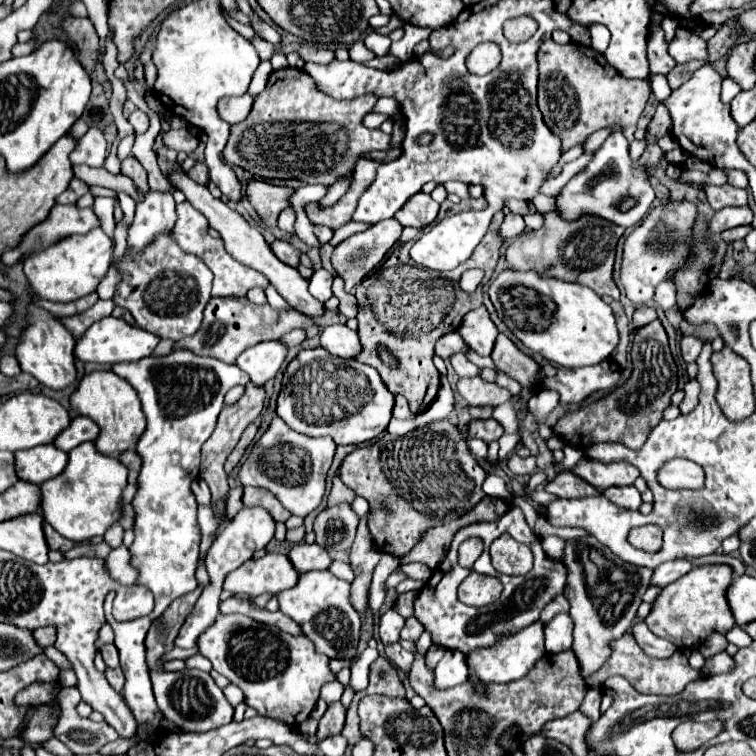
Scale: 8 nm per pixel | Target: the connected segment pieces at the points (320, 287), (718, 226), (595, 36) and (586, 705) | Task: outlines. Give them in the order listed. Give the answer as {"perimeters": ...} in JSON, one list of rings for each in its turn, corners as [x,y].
{"perimeters":[[[[317,270],[313,276],[311,276],[311,284],[309,284],[309,292],[311,296],[315,296],[317,300],[321,302],[327,302],[333,292],[331,292],[331,282],[333,282],[333,274],[327,272],[327,270]]],[[[749,206],[723,208],[723,210],[715,212],[715,216],[711,220],[709,234],[713,236],[715,232],[723,232],[723,230],[729,230],[729,228],[735,228],[735,226],[745,226],[745,224],[751,224],[751,222],[753,222],[753,212],[751,212]]],[[[599,23],[591,25],[589,30],[592,38],[592,48],[599,50],[599,53],[603,54],[610,42],[609,30],[604,25]]],[[[589,687],[589,694],[585,696],[585,700],[583,700],[583,704],[581,704],[581,712],[585,712],[589,718],[591,718],[591,722],[595,722],[601,714],[599,714],[599,702],[601,702],[601,690],[599,688]]]]}

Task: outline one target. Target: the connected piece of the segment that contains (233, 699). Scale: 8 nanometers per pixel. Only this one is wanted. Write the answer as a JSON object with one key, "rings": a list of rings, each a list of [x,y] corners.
{"rings":[[[229,684],[227,688],[223,688],[223,694],[231,706],[237,706],[239,702],[243,702],[243,692],[235,684]]]}

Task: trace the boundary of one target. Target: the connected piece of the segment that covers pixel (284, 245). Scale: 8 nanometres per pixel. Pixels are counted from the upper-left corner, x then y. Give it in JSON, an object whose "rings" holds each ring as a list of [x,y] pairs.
{"rings":[[[275,240],[271,242],[271,250],[275,252],[275,256],[285,262],[287,266],[297,266],[299,264],[299,250],[293,248],[289,242],[283,242],[283,240]]]}

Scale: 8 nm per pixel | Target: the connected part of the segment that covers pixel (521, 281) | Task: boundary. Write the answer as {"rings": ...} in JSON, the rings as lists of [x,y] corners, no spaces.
{"rings":[[[505,268],[491,284],[489,298],[505,326],[531,352],[567,368],[593,366],[611,356],[619,342],[611,308],[591,288],[553,280],[539,272],[519,272]]]}

